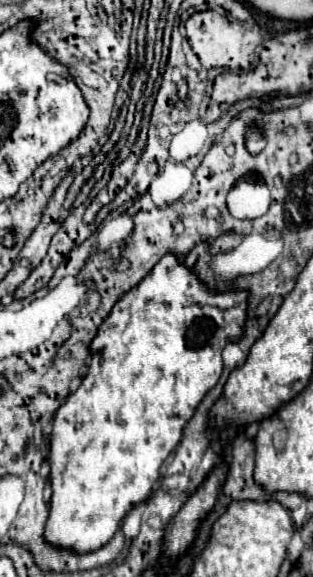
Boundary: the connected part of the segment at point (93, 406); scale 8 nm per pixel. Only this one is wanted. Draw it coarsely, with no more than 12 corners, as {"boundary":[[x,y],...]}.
{"boundary":[[167,252],[117,300],[49,440],[47,542],[149,498],[247,290]]}

